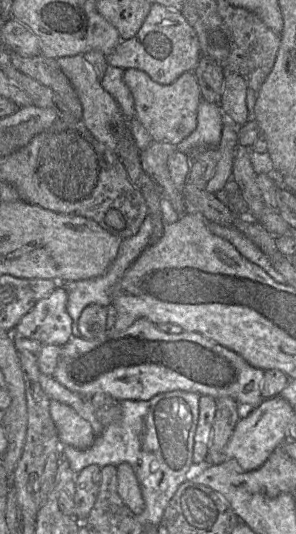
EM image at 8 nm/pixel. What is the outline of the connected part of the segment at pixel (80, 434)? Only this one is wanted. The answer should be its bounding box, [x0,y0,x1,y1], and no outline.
[50,400,97,449]

